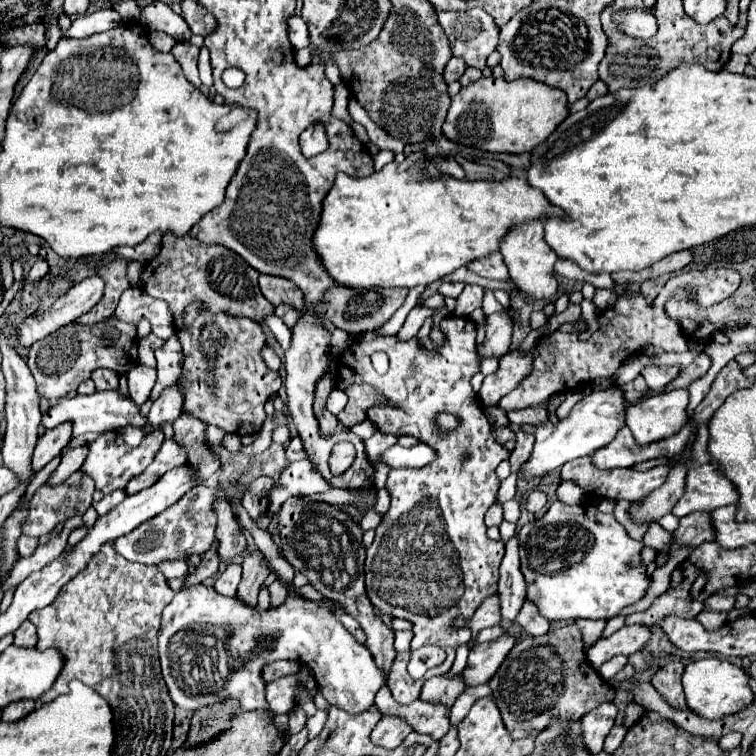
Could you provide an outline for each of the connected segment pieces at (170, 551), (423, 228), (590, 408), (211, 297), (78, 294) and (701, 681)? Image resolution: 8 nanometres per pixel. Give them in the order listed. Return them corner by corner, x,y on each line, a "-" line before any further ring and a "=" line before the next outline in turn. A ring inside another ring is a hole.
223,485
193,487
175,505
155,515
153,519
141,523
131,533
119,537
119,541
115,541
117,553
121,553
129,561
137,561
143,565
157,565
161,561
185,559
187,555
203,555
215,539
217,513
213,509
213,501
217,499
219,491
225,491
225,487
=
498,153
497,161
509,165
509,177
495,181
459,181
449,175
427,177
423,171
425,155
407,157
401,165
389,163
381,173
373,173
369,177
349,177
339,173
331,191
323,201
323,213
319,229
315,231
313,245
327,269
327,273
339,283
347,287
415,287
427,285
443,279
459,267
469,265
475,257
487,257
487,253
499,251
503,237
525,221
535,221
543,217
563,217
563,209
555,209
531,185
527,185
527,161
531,161
531,153
507,154
=
609,387
603,391
591,391
585,395
571,411
571,415
559,423
545,423
537,425
535,433
535,447
529,457
529,461
523,465
523,475
527,479
541,477
567,461
573,461
577,457
585,457
601,449
603,445
611,443
615,439
615,433
619,433
621,427
625,427
625,397
619,387
=
165,233
159,255
143,267
137,287
155,299
165,299
173,317
183,317
187,305
201,303
201,309
209,313
251,317
263,323
267,315
275,313
275,307
263,297
257,285
259,275
261,273
247,265
243,257
223,245
207,245
191,235
175,237
173,233
=
99,275
85,277
83,281
75,283
57,303
35,315
27,317
19,329
19,347
31,347
35,341
51,335
55,329
75,323
79,315
89,313
103,297
105,281
99,279
=
707,657
689,663
683,673
683,689
689,709
705,719
721,719
723,715
737,713
753,703
753,691
749,687
749,675
745,669
719,657

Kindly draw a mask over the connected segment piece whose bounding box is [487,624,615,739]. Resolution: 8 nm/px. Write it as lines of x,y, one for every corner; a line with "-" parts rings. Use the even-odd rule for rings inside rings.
574,624
559,627
541,637
525,637
511,651
495,677
487,683
503,723
513,739
537,737
555,719
581,719
605,701
613,701
615,691
586,663
582,635

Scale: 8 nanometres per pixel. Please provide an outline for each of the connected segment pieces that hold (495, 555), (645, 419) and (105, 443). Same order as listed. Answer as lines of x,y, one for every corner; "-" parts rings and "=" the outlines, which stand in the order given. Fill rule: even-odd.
429,317
411,341
381,337
373,343
353,343
343,353
343,365
337,377
339,389
351,383
369,383
387,397
387,405
375,405
367,411
367,419
373,421
379,431
417,435
423,443
439,451
439,459
423,469
393,469
389,473
385,487
391,493
391,507
377,527
365,561
365,585
371,603
381,613
413,621
415,637
411,649
437,645
447,653
447,659
439,667
429,669
427,675
417,681
407,671
411,655
397,655
387,677
387,687
395,701
403,705
419,699
423,681
433,675
445,675
451,669
455,649
471,639
471,629
455,627
453,621
459,615
471,619
481,601
497,591
499,565
505,553
503,541
491,541
487,537
483,517
495,503
499,489
495,467
503,459
509,459
511,453
493,439
491,425
469,383
471,377
479,373
475,355
477,327
465,317
443,317
441,329
447,335
443,347
431,343
431,327
433,319
-
375,351
389,355
391,367
387,375
379,375
373,369
369,355
-
439,413
453,415
459,425
449,431
437,429
435,419
=
675,389
647,397
645,401
627,409
627,427
641,445
671,437
689,421
687,405
687,389
=
155,429
149,435
145,435
145,439
141,441
139,447
135,447
135,451
129,449
129,445
123,441
121,433
103,433
99,435
93,443
87,445
89,453
85,457
85,463
81,465
81,473
87,473
93,481
95,481
95,489
101,493
111,493
115,489
123,489
127,485
127,481
131,481
131,477
143,473
143,469
147,465
151,465
151,461
155,459
155,453
159,451
159,445
163,443
163,431

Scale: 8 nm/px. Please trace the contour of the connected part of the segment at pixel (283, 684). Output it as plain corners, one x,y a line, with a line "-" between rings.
299,669
297,675
291,677
279,677
271,683
267,683
267,703
271,707
273,713
285,715
293,709
293,699
295,699
295,687
297,683
307,685
307,689
315,695
317,691
317,683
311,675
309,669

